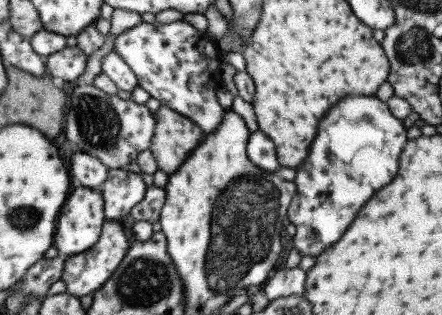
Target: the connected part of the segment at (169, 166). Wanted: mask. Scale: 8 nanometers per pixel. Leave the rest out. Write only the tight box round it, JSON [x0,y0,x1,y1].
[149,104,204,174]

